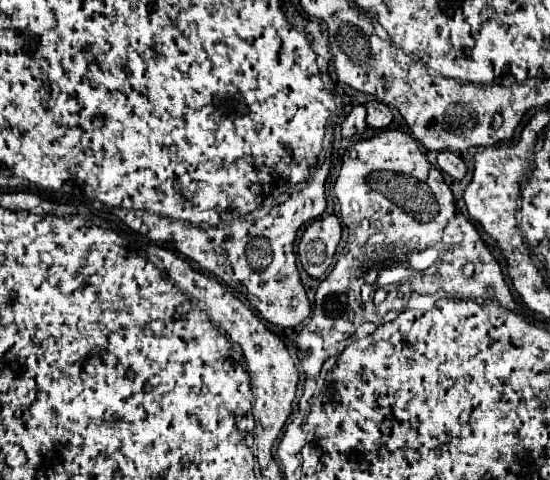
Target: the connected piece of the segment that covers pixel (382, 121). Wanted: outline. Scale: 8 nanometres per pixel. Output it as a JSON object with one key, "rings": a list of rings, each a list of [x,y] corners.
{"rings":[[[372,100],[366,104],[366,110],[368,110],[368,116],[366,116],[366,122],[370,128],[378,130],[378,128],[386,128],[390,122],[392,122],[392,112],[386,104],[378,102],[378,100]]]}

